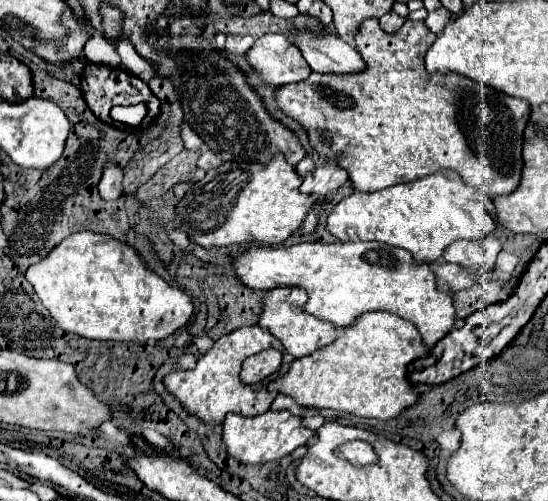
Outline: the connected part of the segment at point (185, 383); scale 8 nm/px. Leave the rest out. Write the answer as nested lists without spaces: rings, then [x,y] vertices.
[[[244,326],[238,328],[220,340],[214,342],[214,346],[198,358],[198,364],[194,370],[184,370],[184,372],[172,372],[164,378],[164,386],[170,394],[176,396],[176,400],[184,406],[184,410],[190,416],[196,416],[204,424],[222,424],[224,416],[228,412],[242,414],[242,416],[258,416],[264,414],[270,404],[274,402],[274,392],[268,392],[268,380],[262,384],[254,386],[244,386],[238,378],[242,362],[252,356],[262,352],[264,348],[276,348],[282,350],[282,344],[264,328],[260,326]]]

